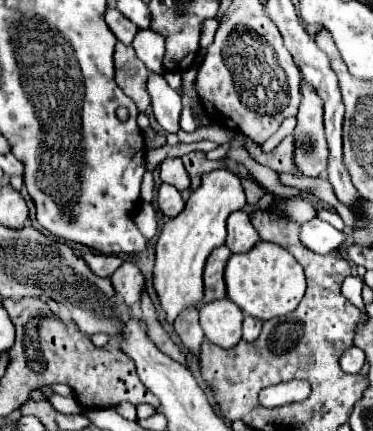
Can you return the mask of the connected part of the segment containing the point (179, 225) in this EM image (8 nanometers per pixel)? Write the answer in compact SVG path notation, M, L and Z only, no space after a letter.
M218 168L202 176L200 186L190 192L184 210L164 224L156 242L156 262L154 262L152 282L168 324L174 324L174 320L186 308L198 308L202 304L204 262L214 248L224 244L226 238L224 208L232 208L234 212L234 210L242 210L244 204L246 204L246 196L242 188L242 178L228 168L222 170Z

